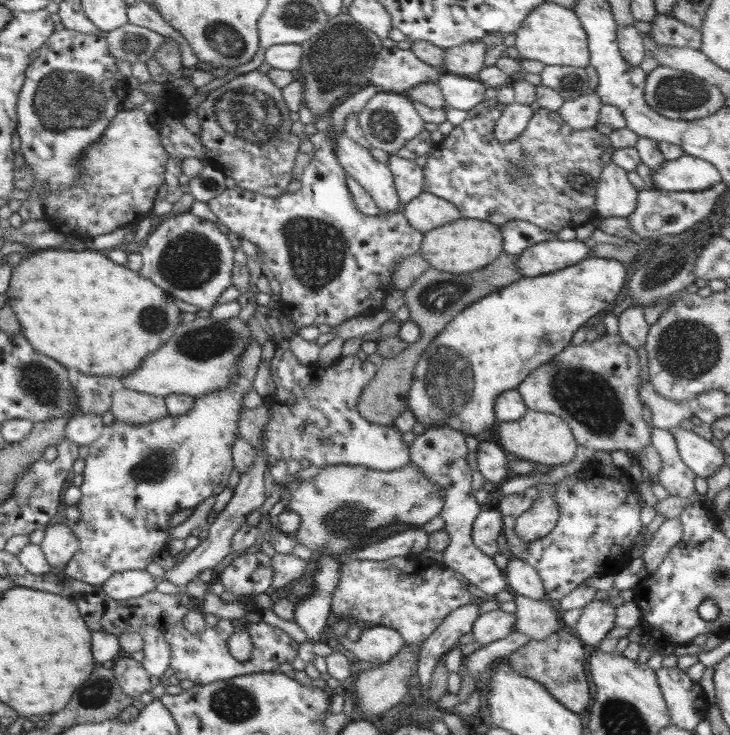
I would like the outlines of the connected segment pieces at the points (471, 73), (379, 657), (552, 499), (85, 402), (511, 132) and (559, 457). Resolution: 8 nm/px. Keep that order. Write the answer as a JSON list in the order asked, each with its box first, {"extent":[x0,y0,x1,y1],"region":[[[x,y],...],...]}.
[{"extent":[444,40,486,78],"region":[[[470,40],[445,49],[444,72],[475,78],[486,65],[486,47],[483,40]]]},{"extent":[337,625,404,665],"region":[[[382,625],[364,629],[356,642],[345,636],[339,636],[337,640],[340,646],[353,652],[358,660],[379,665],[394,657],[404,642],[396,630]]]},{"extent":[515,483,561,542],"region":[[[538,483],[534,487],[537,490],[537,499],[529,510],[515,520],[515,533],[526,542],[532,542],[550,534],[561,515],[554,484]]]},{"extent":[69,370,114,416],"region":[[[69,370],[69,380],[77,392],[80,414],[101,416],[111,410],[114,377],[98,377]]]},{"extent":[494,101,533,144],"region":[[[518,101],[505,105],[502,115],[496,121],[494,138],[498,142],[502,142],[502,144],[518,138],[527,127],[532,115],[533,110],[530,105],[522,104]]]},{"extent":[498,410,578,466],"region":[[[528,410],[519,420],[499,421],[498,423],[500,424],[500,428],[498,428],[499,446],[506,452],[514,454],[517,459],[558,466],[558,464],[568,464],[576,456],[578,444],[574,441],[574,436],[566,422],[563,422],[562,418],[556,414]]]}]

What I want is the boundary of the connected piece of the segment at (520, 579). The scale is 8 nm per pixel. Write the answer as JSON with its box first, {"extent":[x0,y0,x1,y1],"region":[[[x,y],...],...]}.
{"extent":[504,557,549,600],"region":[[[513,557],[508,562],[504,573],[506,582],[513,588],[514,594],[520,594],[532,600],[549,600],[542,579],[528,562]]]}

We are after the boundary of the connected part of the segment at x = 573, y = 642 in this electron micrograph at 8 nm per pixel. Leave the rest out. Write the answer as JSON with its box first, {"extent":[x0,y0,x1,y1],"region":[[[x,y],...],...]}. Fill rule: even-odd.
{"extent":[508,627,592,716],"region":[[[562,627],[553,635],[550,634],[547,641],[530,641],[518,650],[512,651],[508,655],[508,663],[514,667],[514,671],[542,683],[562,706],[581,716],[588,711],[592,701],[590,684],[584,674],[584,660],[588,654],[584,654],[585,646],[580,642],[571,629]]]}

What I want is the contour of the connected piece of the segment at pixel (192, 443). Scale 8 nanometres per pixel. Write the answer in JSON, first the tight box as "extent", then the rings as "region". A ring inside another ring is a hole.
{"extent":[62,338,262,586],"region":[[[254,338],[248,342],[244,354],[242,354],[241,362],[239,363],[239,376],[235,381],[235,384],[228,388],[220,390],[213,394],[206,394],[202,397],[195,399],[194,405],[189,412],[180,414],[178,416],[168,415],[163,418],[148,422],[147,424],[136,426],[128,425],[122,422],[113,422],[110,426],[105,427],[102,430],[98,439],[90,446],[88,446],[88,456],[85,458],[85,466],[82,472],[84,482],[79,486],[82,491],[82,498],[75,505],[80,511],[80,521],[75,523],[69,523],[70,530],[74,532],[74,536],[78,538],[78,550],[73,554],[73,557],[68,561],[66,568],[62,571],[62,574],[78,580],[80,582],[92,585],[102,586],[112,574],[118,574],[118,572],[124,572],[124,570],[144,570],[146,566],[152,562],[152,556],[154,554],[160,554],[162,550],[165,550],[166,545],[171,540],[170,532],[172,532],[172,526],[170,526],[170,518],[176,512],[186,509],[196,509],[206,498],[210,496],[216,497],[224,488],[227,487],[230,473],[234,469],[232,458],[232,444],[235,442],[237,436],[240,436],[237,428],[237,421],[240,417],[240,411],[244,408],[241,399],[242,396],[253,389],[253,381],[258,371],[258,366],[261,360],[262,347]]]}

